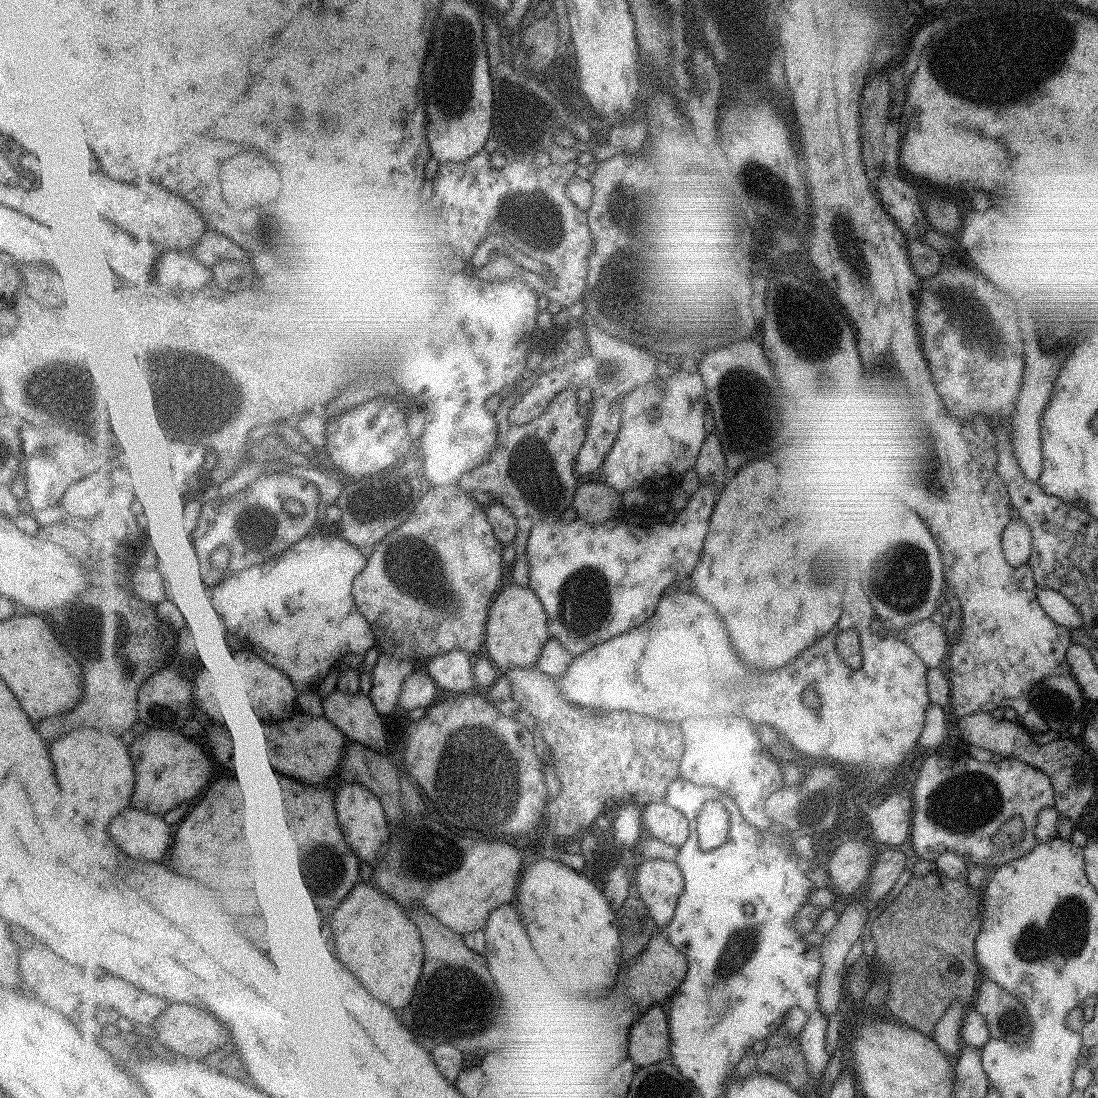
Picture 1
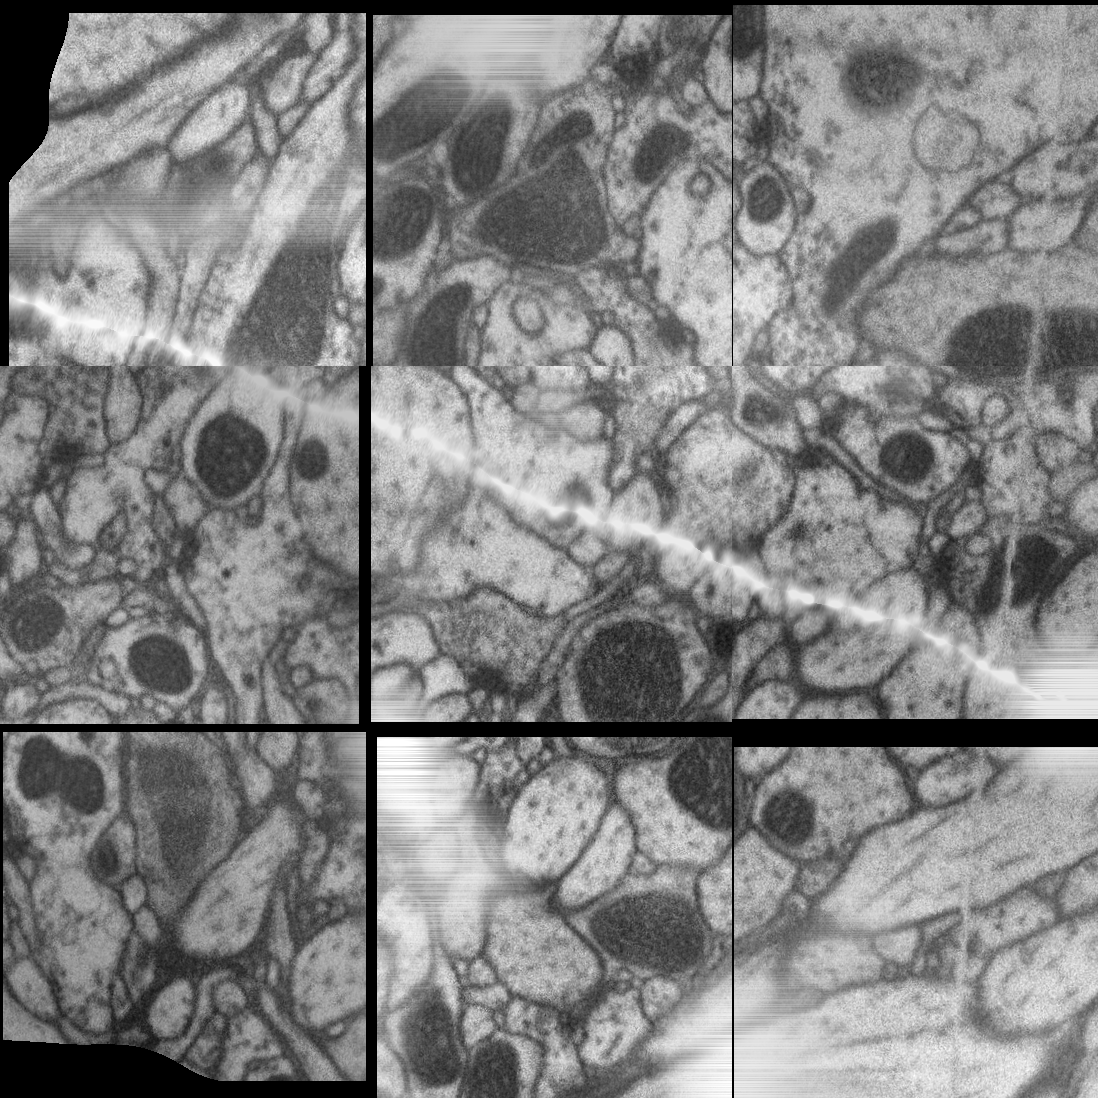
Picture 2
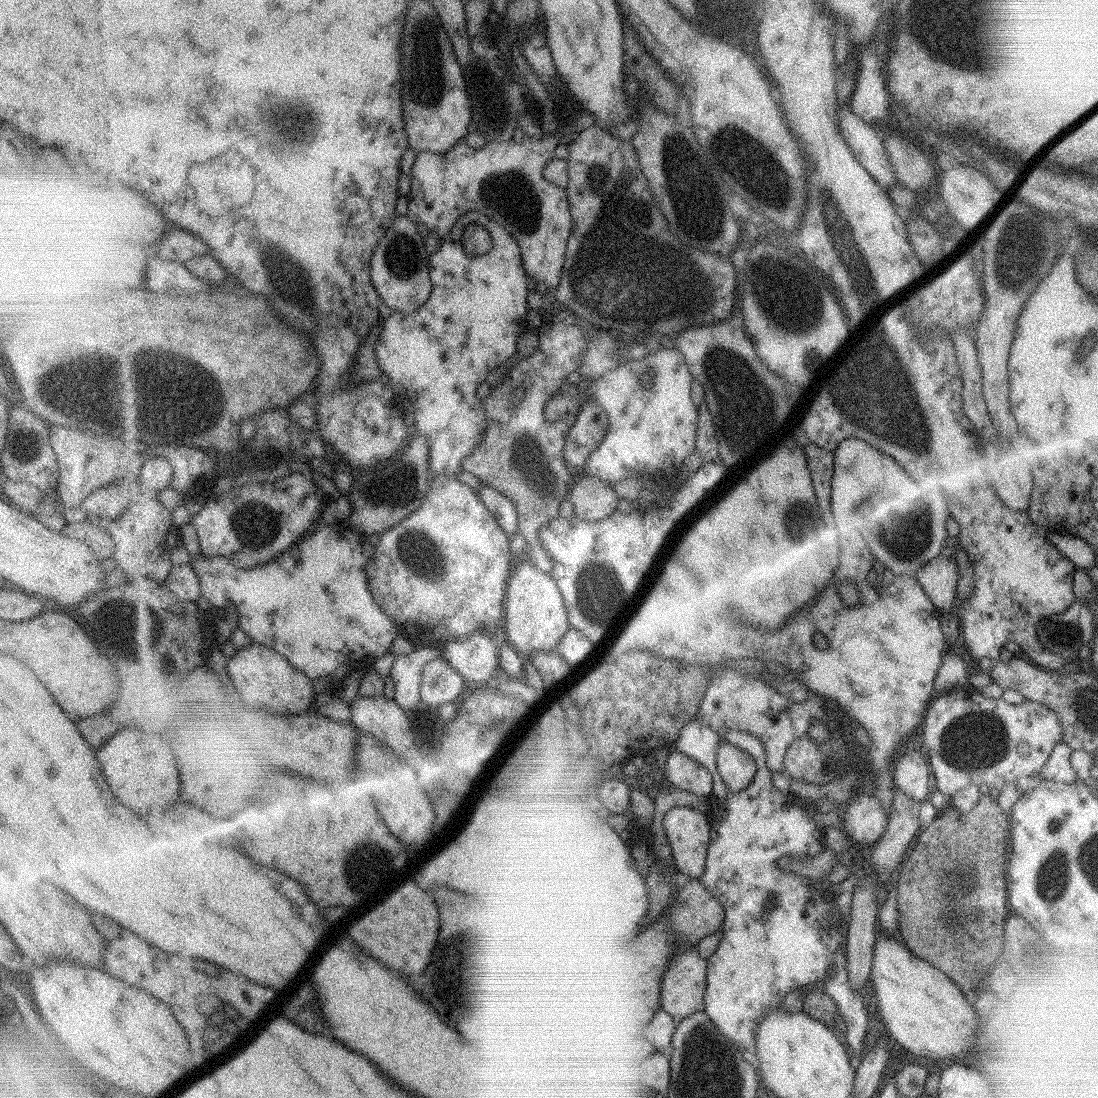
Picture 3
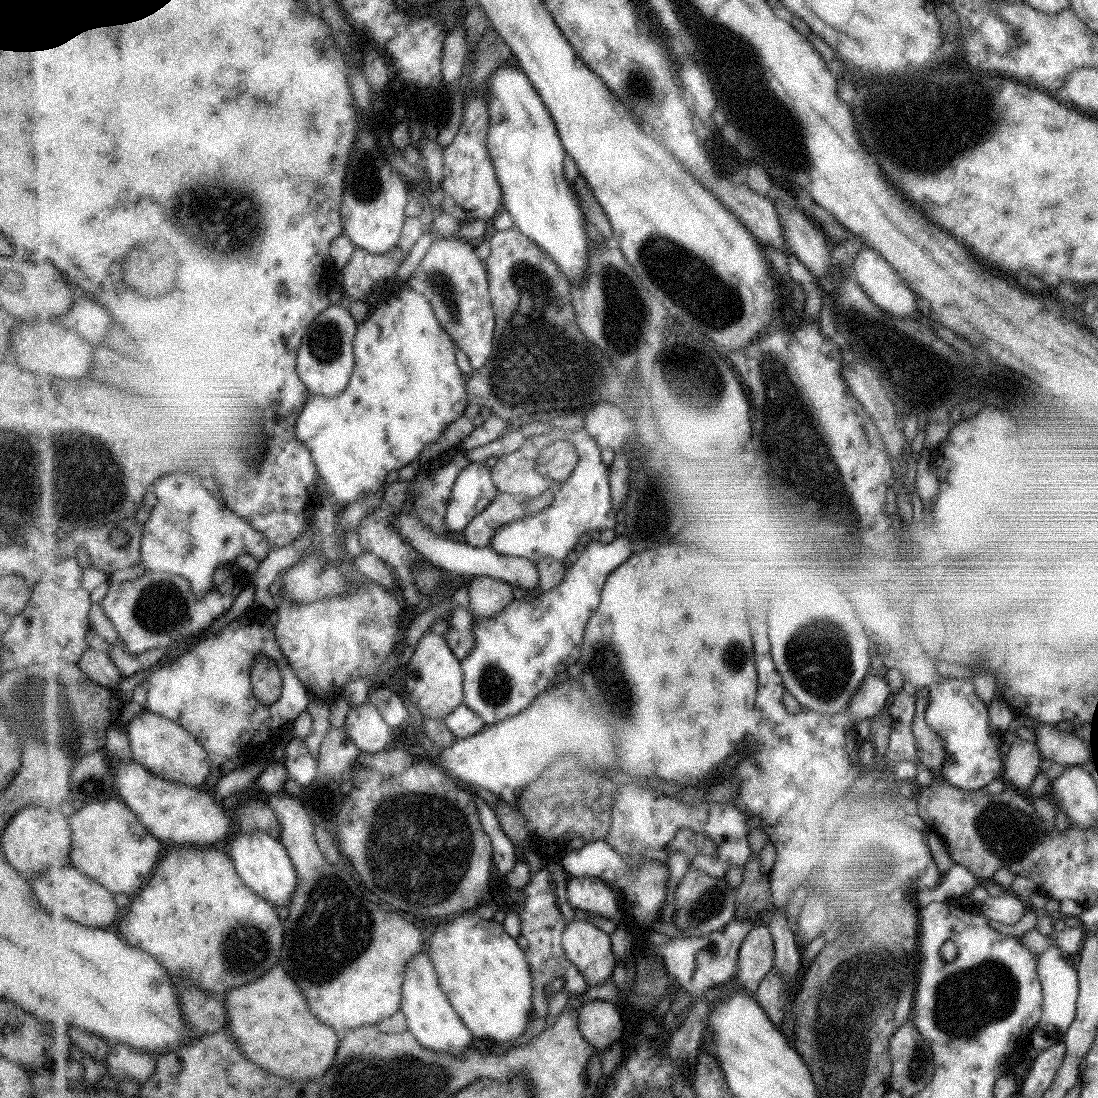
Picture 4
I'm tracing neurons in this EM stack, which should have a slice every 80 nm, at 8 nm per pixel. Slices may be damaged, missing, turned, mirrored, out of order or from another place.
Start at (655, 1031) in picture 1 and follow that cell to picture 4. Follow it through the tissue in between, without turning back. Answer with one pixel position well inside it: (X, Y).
(380, 1082)

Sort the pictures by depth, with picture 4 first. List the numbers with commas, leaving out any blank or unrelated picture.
4, 2, 3, 1

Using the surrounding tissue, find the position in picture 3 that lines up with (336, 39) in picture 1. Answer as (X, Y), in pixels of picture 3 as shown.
(297, 34)

